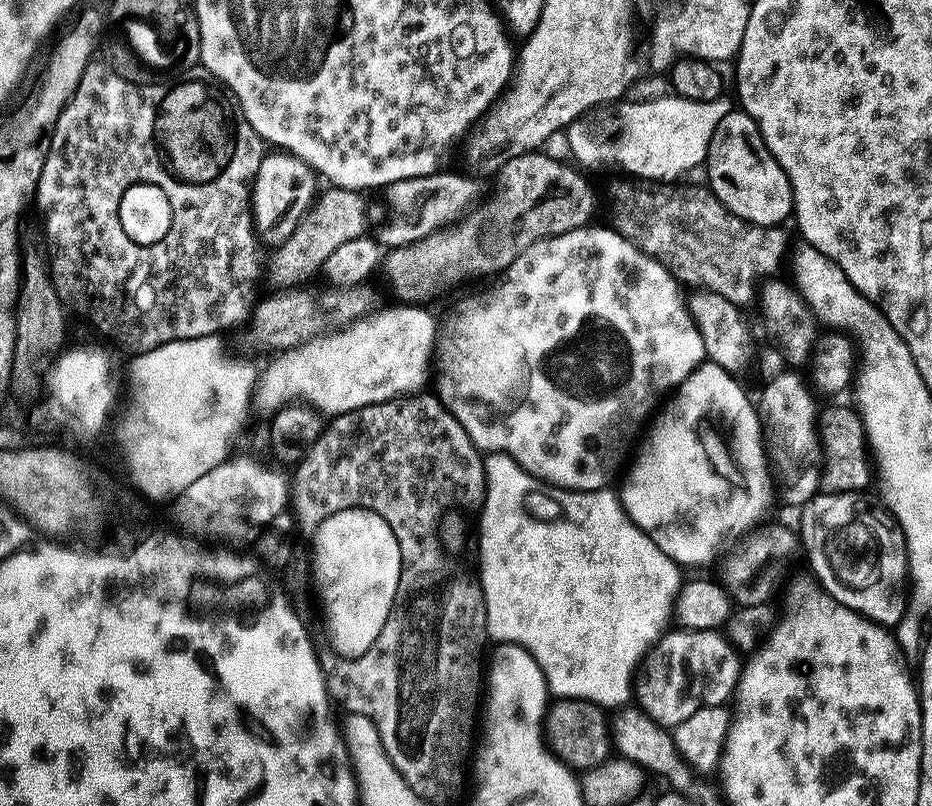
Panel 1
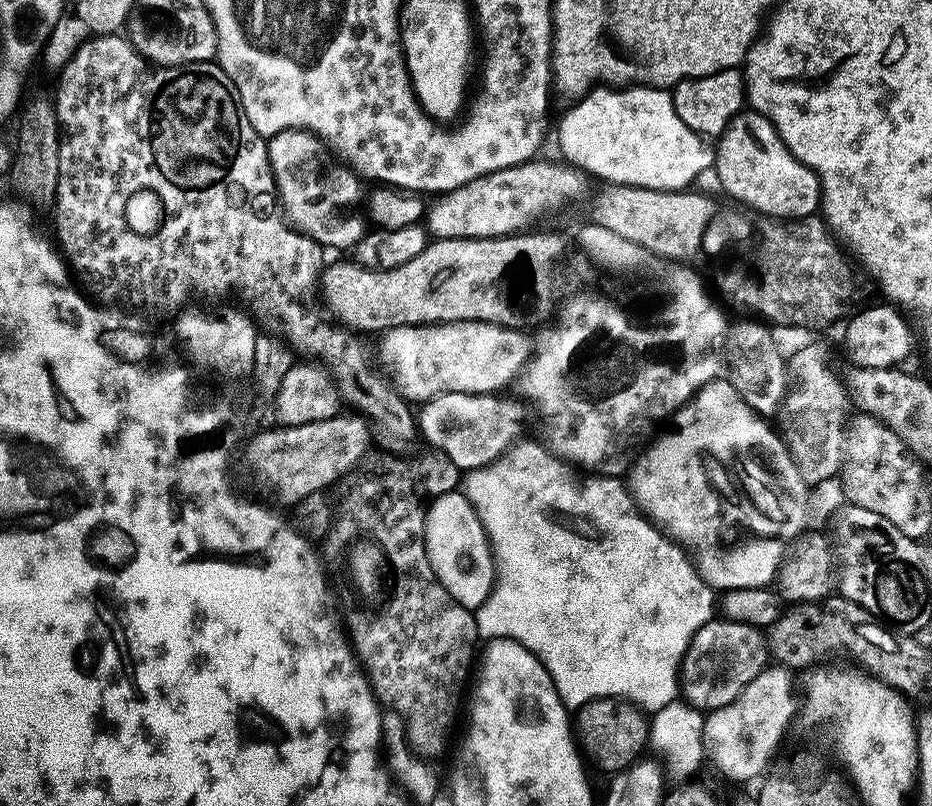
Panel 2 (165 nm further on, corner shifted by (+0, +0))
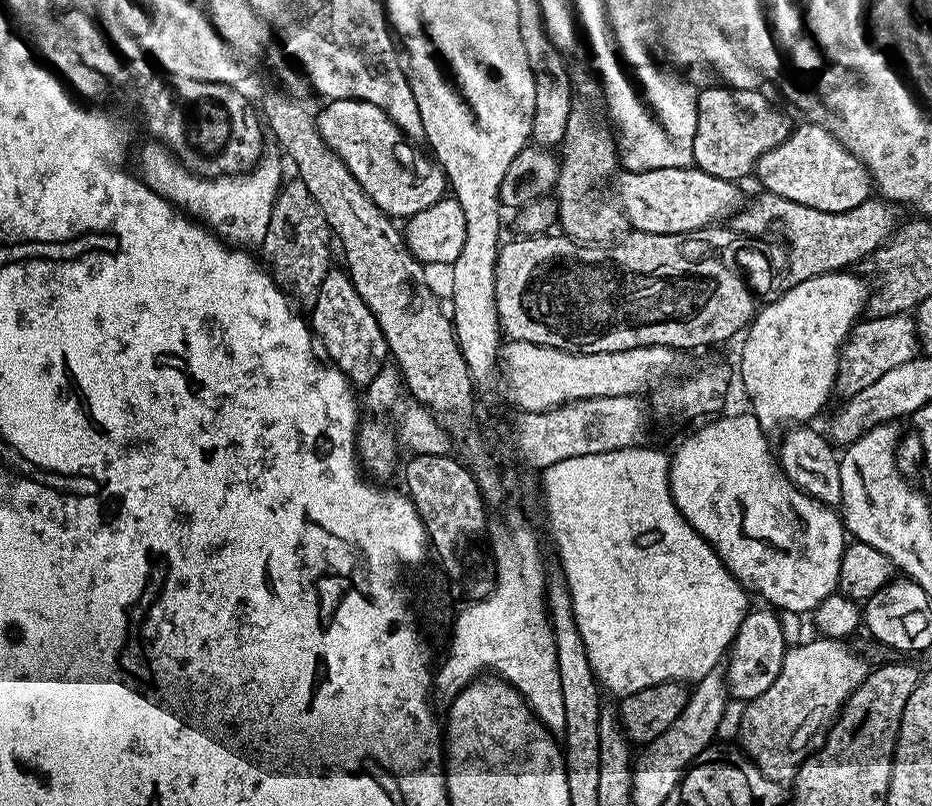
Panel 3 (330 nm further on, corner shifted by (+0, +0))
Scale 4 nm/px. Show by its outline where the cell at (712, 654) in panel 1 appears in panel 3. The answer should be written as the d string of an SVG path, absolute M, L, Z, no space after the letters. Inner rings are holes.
M760 606L757 610L749 611L744 617L742 626L736 631L736 637L732 639L732 647L726 656L726 668L728 664L728 672L726 671L726 687L730 693L731 699L747 702L758 698L758 694L766 694L766 690L770 690L771 683L774 678L778 678L778 674L782 670L782 662L786 651L786 643L784 644L784 628L780 625L780 620L775 611L768 606Z

